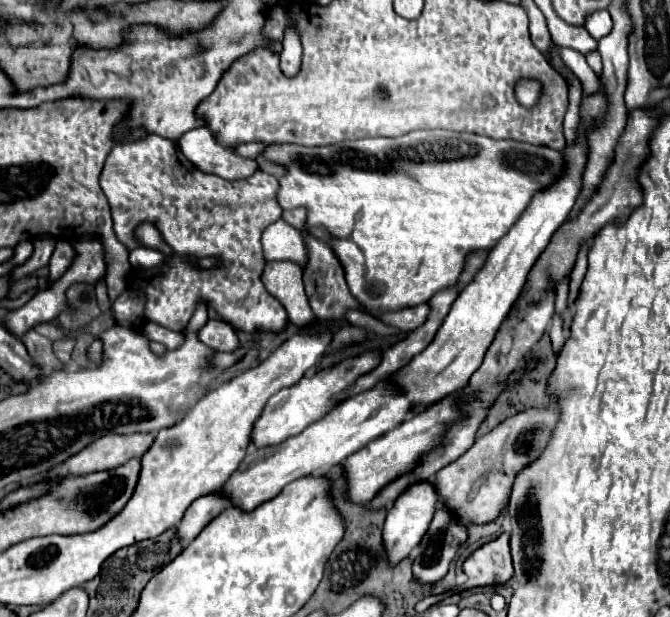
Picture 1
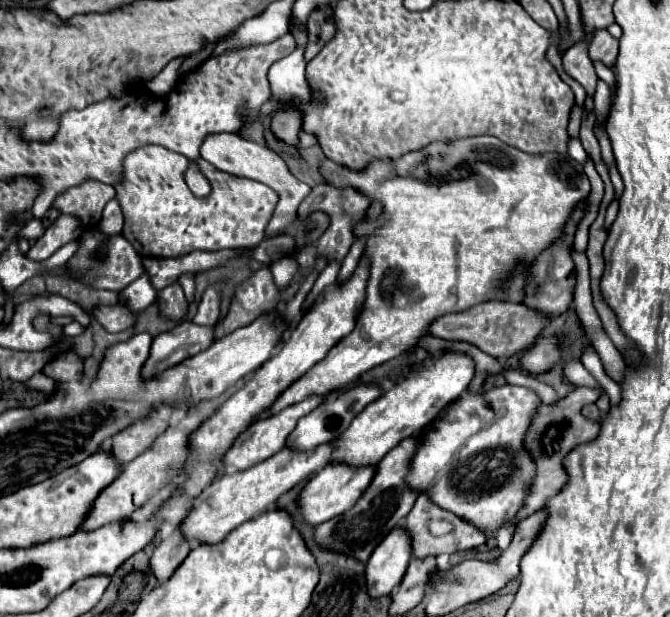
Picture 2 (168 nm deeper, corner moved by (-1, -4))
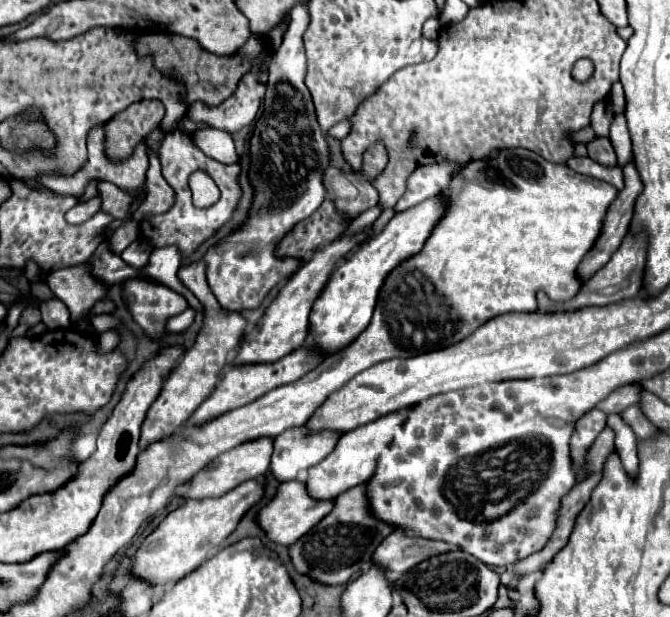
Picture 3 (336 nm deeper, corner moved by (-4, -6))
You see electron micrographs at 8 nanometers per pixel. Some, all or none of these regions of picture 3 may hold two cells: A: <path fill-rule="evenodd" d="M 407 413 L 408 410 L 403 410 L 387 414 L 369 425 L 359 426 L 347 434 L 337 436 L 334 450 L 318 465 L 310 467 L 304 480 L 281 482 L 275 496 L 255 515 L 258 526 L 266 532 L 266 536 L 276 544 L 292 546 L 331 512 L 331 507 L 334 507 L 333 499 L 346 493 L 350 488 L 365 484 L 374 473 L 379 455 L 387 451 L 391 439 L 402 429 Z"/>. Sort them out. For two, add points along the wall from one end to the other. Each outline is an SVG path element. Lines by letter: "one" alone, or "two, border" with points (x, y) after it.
A: two, border (304, 480), (304, 488), (311, 497), (318, 500), (331, 500)

